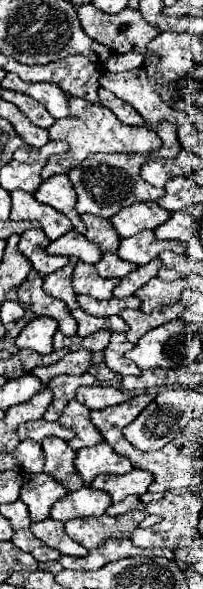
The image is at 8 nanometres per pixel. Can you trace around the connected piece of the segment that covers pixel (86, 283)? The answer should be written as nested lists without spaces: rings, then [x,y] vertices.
[[[77,263],[73,271],[73,289],[75,293],[91,295],[97,299],[109,299],[113,297],[113,287],[119,283],[119,279],[103,279],[97,275],[97,269],[93,265]]]

